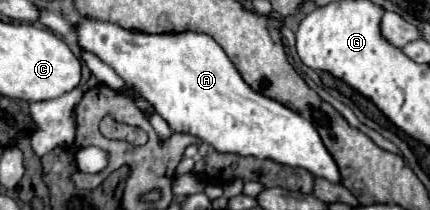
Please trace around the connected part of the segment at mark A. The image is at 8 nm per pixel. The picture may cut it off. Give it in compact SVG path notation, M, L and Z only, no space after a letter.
M85 20L77 24L77 40L83 50L97 54L103 62L107 62L127 84L133 84L155 108L161 118L167 120L173 132L185 132L201 138L205 144L213 146L217 152L233 152L239 156L257 156L261 160L271 158L273 162L305 168L313 176L325 178L329 182L339 182L339 170L325 150L317 130L311 122L307 122L297 112L289 110L281 102L267 98L241 78L233 62L227 58L223 48L207 34L183 32L183 34L143 34L133 30L123 30L111 22Z

